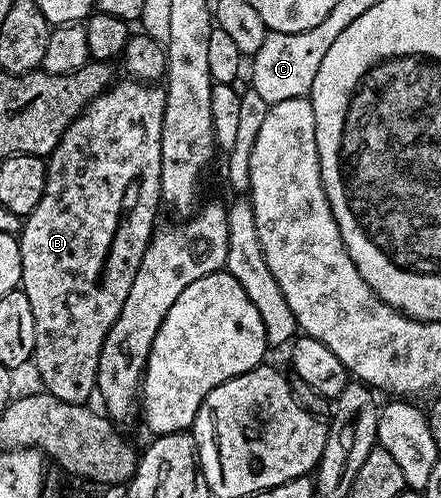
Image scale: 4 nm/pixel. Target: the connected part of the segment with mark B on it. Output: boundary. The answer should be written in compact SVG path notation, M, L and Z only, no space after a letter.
M123 78L106 88L68 125L46 162L46 184L39 204L21 224L18 248L22 282L20 289L32 305L36 321L36 345L32 367L42 378L44 391L62 402L87 402L98 385L98 362L104 337L112 329L120 308L132 289L132 277L140 269L144 249L150 244L162 203L160 189L161 129L166 92L161 86Z

